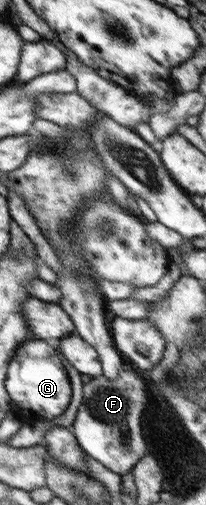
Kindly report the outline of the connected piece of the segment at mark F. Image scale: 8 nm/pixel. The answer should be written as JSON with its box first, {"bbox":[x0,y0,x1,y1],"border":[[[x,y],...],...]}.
{"bbox":[71,362,148,475],"border":[[[124,362],[116,380],[106,380],[101,374],[83,386],[83,398],[71,427],[86,455],[104,468],[123,475],[147,453],[140,436],[140,414],[148,404],[148,390],[144,380]]]}

